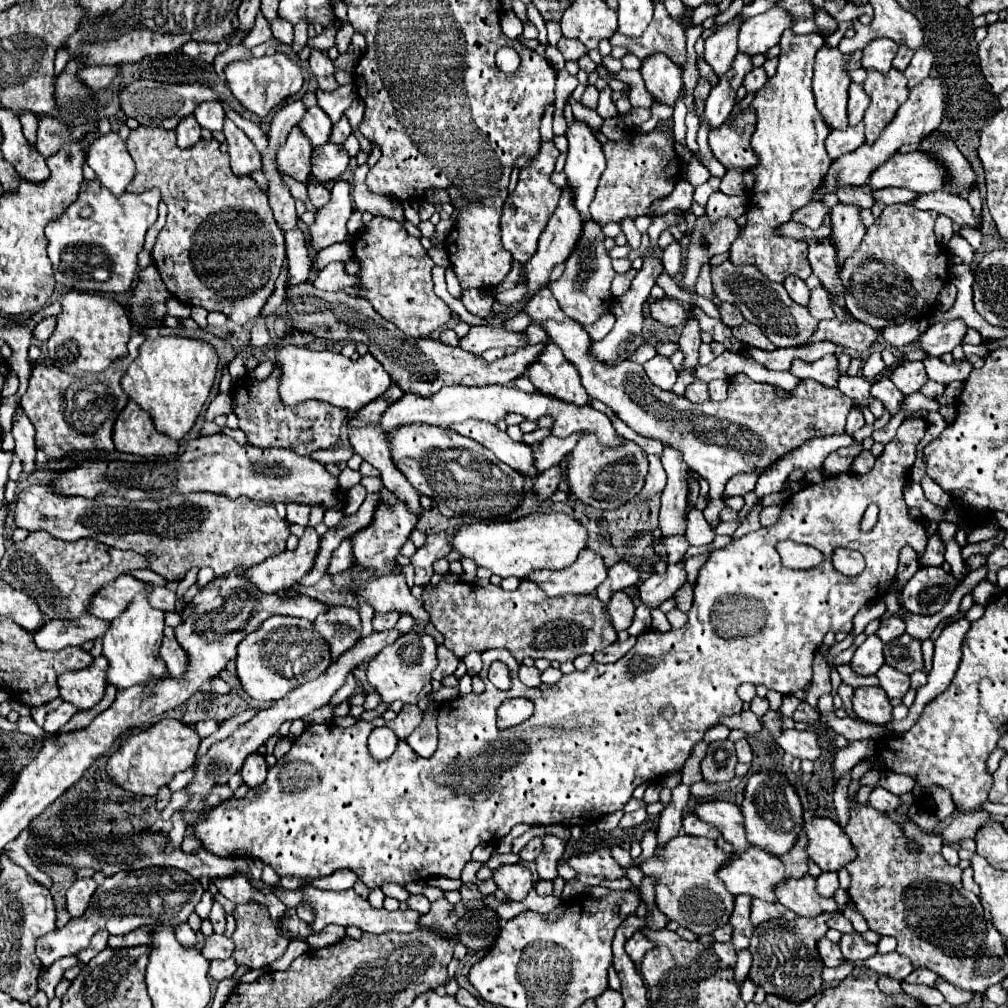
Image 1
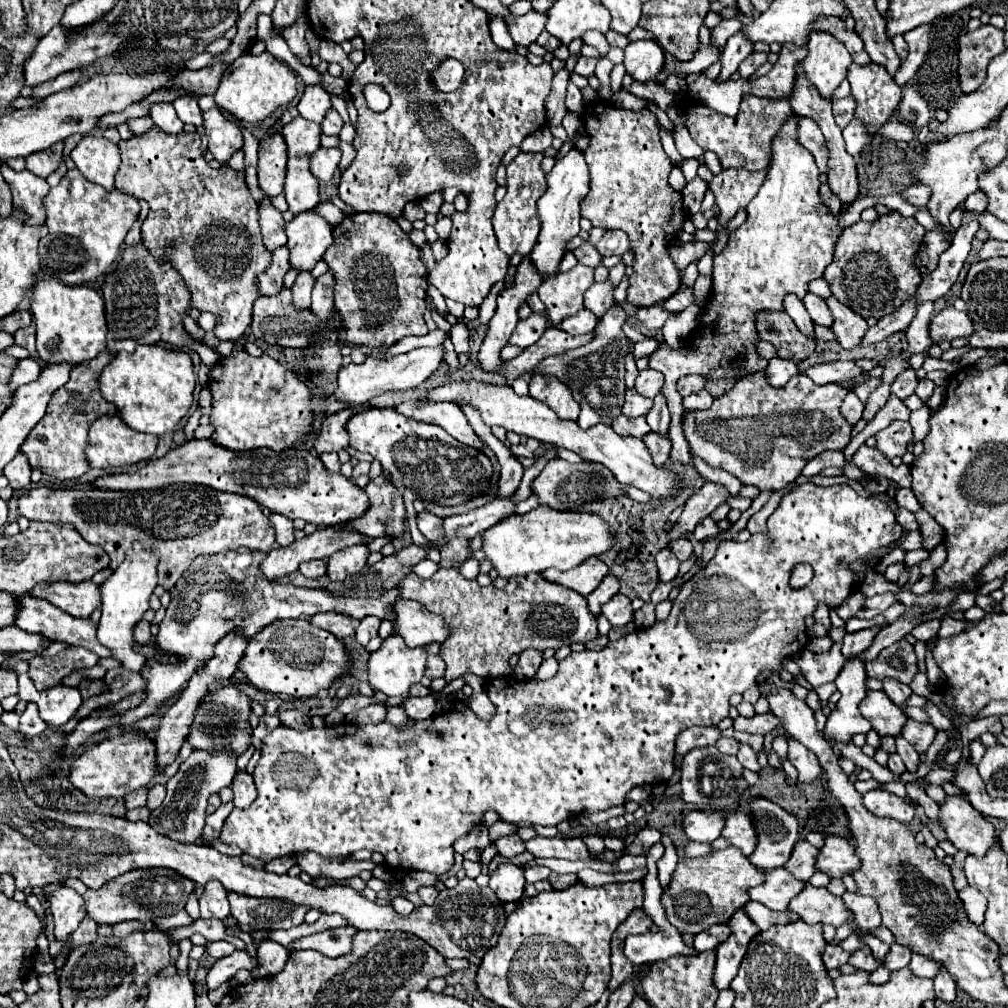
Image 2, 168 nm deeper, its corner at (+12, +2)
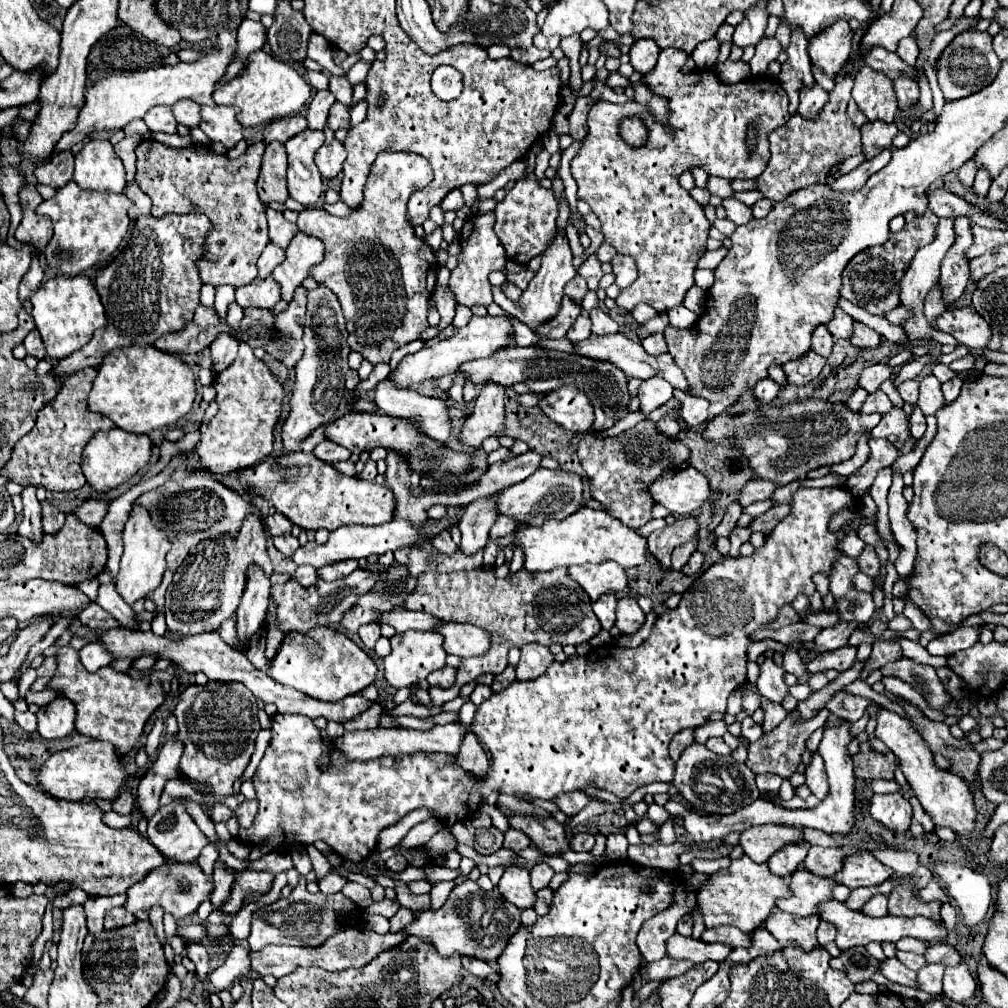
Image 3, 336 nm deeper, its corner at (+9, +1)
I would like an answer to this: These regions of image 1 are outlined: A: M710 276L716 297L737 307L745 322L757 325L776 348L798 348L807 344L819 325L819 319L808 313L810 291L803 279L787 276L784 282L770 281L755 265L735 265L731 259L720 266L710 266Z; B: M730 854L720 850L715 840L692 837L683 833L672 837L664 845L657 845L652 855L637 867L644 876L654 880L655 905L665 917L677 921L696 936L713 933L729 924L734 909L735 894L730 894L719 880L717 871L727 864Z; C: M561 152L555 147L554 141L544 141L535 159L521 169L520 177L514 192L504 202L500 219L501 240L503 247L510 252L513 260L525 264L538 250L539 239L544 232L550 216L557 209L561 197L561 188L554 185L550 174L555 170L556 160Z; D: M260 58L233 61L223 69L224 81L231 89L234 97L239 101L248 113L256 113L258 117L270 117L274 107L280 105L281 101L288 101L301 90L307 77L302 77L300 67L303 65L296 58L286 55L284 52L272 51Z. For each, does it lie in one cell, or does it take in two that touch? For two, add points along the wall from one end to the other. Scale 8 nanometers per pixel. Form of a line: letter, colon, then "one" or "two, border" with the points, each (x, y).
A: two, border (782, 282), (781, 284), (787, 294), (806, 307)
B: one
C: one
D: one

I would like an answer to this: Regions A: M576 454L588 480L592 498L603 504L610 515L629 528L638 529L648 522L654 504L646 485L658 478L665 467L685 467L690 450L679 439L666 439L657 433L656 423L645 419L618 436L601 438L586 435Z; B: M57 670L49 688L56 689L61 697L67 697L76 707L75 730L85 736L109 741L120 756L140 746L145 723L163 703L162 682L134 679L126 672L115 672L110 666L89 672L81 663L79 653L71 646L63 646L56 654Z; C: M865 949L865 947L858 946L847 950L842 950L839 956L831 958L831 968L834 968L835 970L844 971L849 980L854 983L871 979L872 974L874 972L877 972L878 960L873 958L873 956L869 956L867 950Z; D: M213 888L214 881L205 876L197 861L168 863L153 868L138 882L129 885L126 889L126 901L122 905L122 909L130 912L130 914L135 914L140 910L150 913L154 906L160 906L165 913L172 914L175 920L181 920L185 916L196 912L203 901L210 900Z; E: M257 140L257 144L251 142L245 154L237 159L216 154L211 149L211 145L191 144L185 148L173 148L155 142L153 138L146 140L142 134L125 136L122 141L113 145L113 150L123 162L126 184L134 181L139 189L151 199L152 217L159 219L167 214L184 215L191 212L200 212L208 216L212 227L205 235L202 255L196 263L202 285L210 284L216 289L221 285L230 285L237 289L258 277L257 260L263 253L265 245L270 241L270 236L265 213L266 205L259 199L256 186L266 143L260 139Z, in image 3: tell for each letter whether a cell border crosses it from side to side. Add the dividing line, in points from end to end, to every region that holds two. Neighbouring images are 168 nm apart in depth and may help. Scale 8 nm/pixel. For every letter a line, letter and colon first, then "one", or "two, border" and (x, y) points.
A: one
B: one
C: one
D: one
E: two, border (145, 139), (134, 150), (136, 156), (134, 180)

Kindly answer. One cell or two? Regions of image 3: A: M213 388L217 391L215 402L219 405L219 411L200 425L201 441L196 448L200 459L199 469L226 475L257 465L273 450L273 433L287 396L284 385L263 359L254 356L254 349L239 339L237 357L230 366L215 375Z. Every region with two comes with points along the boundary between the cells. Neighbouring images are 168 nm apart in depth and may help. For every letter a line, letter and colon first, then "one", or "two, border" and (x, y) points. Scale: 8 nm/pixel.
A: one

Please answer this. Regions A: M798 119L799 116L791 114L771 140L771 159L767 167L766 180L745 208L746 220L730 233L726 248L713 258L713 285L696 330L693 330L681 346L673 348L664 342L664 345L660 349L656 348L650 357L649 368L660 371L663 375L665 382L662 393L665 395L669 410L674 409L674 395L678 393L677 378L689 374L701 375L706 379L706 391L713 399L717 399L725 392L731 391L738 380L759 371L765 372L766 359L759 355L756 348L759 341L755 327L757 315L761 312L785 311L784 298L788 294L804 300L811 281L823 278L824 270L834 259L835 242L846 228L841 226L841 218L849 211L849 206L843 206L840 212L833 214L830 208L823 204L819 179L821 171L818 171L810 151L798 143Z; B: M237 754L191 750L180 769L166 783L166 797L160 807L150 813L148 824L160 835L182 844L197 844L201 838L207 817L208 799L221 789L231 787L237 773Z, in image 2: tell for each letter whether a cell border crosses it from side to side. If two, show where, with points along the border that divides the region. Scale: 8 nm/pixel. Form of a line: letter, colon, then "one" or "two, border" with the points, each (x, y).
A: one
B: one

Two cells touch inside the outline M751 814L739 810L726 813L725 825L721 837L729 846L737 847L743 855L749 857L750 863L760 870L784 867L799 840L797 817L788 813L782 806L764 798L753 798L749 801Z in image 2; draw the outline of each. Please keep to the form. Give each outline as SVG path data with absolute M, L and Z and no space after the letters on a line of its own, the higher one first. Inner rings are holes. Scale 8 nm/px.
M753 798L749 801L751 819L758 833L758 843L754 853L750 854L749 861L760 870L777 869L784 867L790 860L790 855L796 842L799 840L797 817L788 813L782 806L776 805L764 798Z
M739 810L727 812L721 837L729 846L737 847L743 855L750 858L758 843L758 833L751 814Z

